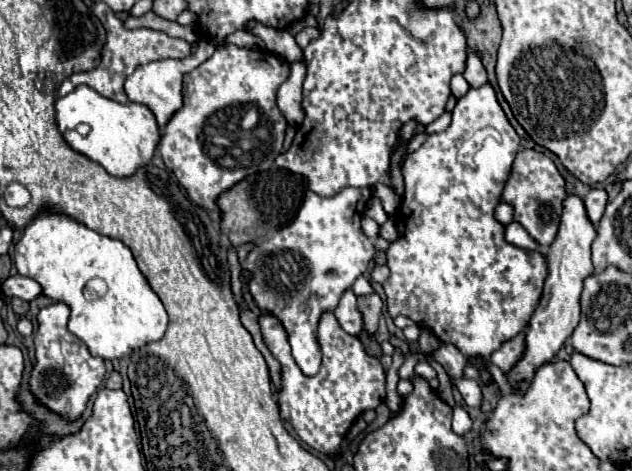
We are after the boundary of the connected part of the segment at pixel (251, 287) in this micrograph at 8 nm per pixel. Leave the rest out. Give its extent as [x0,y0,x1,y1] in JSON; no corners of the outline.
[243,187,375,377]

